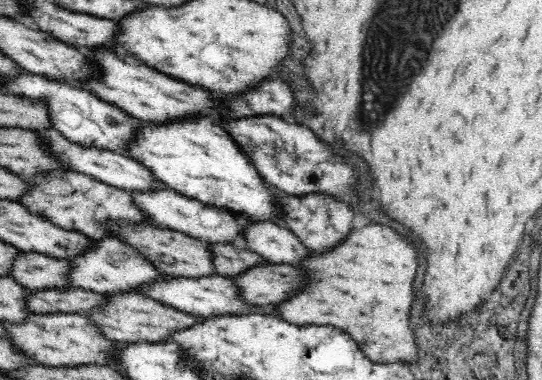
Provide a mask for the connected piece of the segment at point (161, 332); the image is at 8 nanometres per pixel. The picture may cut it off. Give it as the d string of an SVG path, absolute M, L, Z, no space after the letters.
M141 293L107 295L108 304L93 310L88 318L103 332L107 339L129 343L161 343L173 341L175 332L204 322L207 317L179 311L175 307L155 301Z

